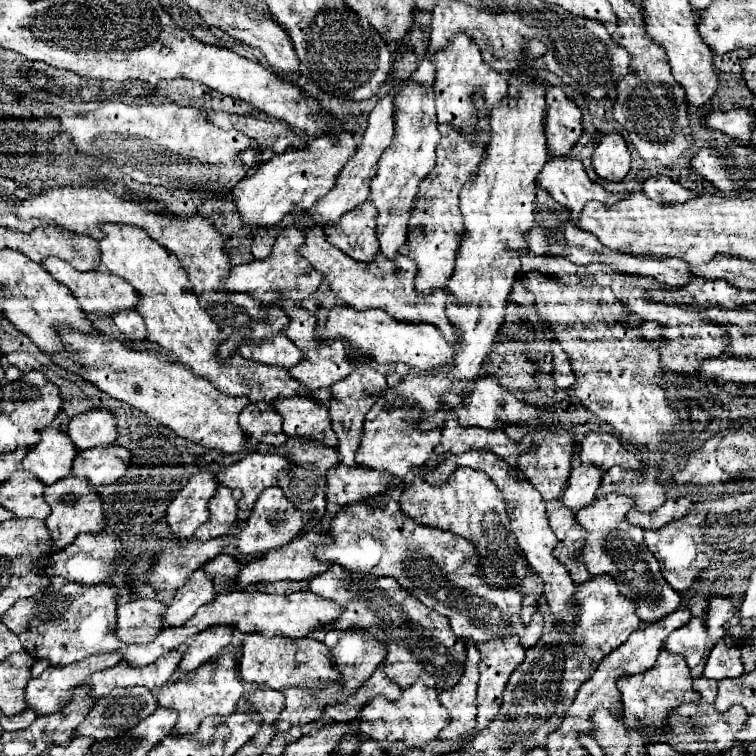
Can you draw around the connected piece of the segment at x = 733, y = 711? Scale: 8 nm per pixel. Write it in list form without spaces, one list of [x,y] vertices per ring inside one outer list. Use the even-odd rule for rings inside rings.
[[[732,706],[732,708],[724,714],[724,718],[726,718],[726,722],[728,722],[728,720],[734,722],[736,726],[744,726],[744,722],[746,722],[746,712],[744,712],[744,708],[740,708],[740,706]]]

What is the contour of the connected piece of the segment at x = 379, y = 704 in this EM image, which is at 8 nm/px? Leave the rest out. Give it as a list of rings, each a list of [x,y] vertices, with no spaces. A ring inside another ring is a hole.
[[[420,680],[402,690],[402,696],[396,702],[386,700],[384,696],[374,698],[360,710],[360,732],[366,740],[374,740],[378,750],[388,754],[388,748],[394,748],[396,742],[402,742],[402,748],[418,748],[424,750],[430,742],[438,740],[438,734],[448,726],[448,710],[440,704],[434,688],[424,686]]]

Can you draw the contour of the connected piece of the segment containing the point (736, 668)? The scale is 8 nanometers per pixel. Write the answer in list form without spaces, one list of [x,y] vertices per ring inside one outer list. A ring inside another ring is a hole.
[[[716,644],[708,656],[708,662],[704,666],[702,676],[710,680],[722,680],[722,678],[738,678],[744,674],[744,666],[740,662],[740,646],[726,646]]]

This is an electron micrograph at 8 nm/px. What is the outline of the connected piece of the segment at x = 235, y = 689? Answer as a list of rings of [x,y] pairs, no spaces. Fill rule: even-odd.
[[[222,654],[216,660],[202,664],[188,680],[172,680],[158,690],[158,704],[178,712],[176,734],[196,732],[200,722],[206,716],[229,716],[236,711],[240,698],[244,694],[244,684],[238,676],[238,660],[234,654]]]

